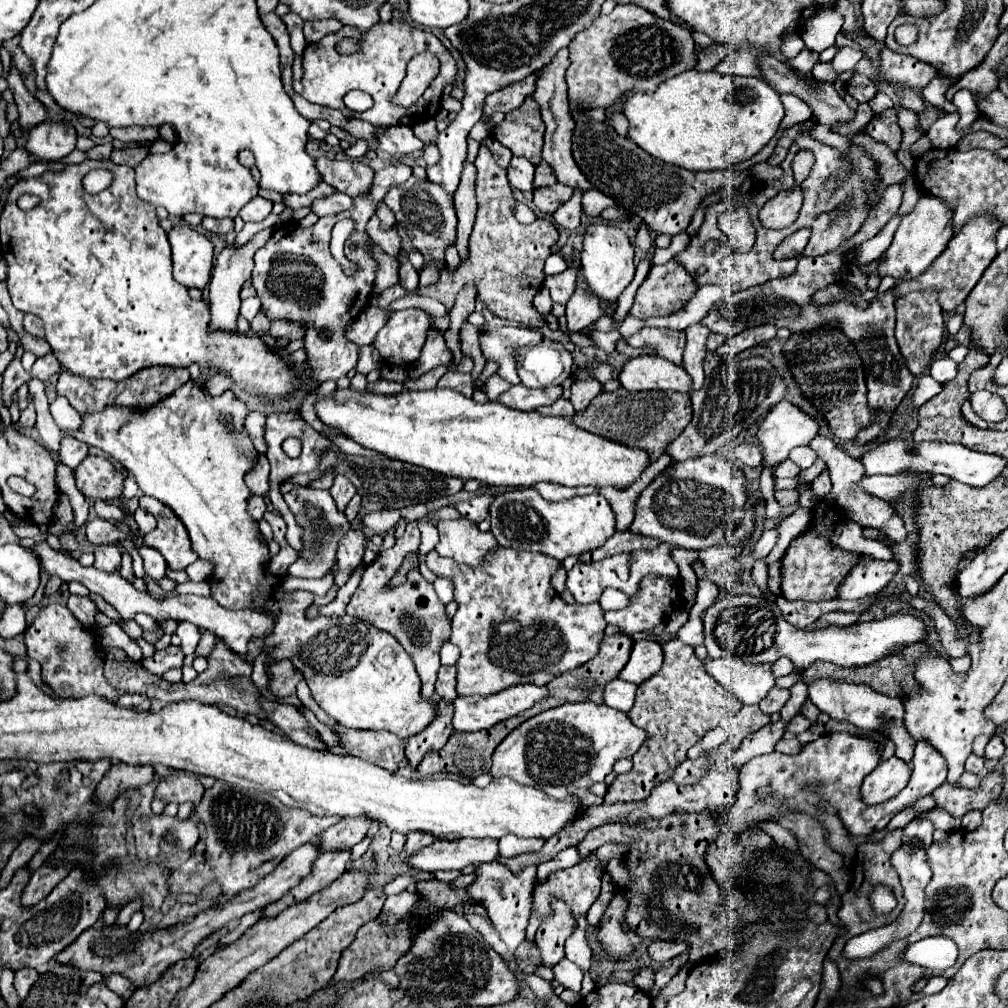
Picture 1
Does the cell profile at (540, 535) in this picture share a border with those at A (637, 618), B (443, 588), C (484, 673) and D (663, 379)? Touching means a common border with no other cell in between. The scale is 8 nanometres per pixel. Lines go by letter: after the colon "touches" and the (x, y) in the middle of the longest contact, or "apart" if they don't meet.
A: apart
B: apart
C: touches (531, 551)
D: apart

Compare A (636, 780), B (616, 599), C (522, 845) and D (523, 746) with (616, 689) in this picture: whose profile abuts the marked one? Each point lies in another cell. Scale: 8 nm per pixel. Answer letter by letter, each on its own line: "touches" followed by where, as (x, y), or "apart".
A: touches (634, 699)
B: apart
C: apart
D: touches (614, 708)

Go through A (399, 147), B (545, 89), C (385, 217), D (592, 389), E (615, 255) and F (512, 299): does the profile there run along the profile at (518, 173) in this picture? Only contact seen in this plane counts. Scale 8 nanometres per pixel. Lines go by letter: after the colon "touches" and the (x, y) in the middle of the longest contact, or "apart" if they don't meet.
A: apart
B: touches (533, 178)
C: apart
D: apart
E: apart
F: touches (507, 179)

